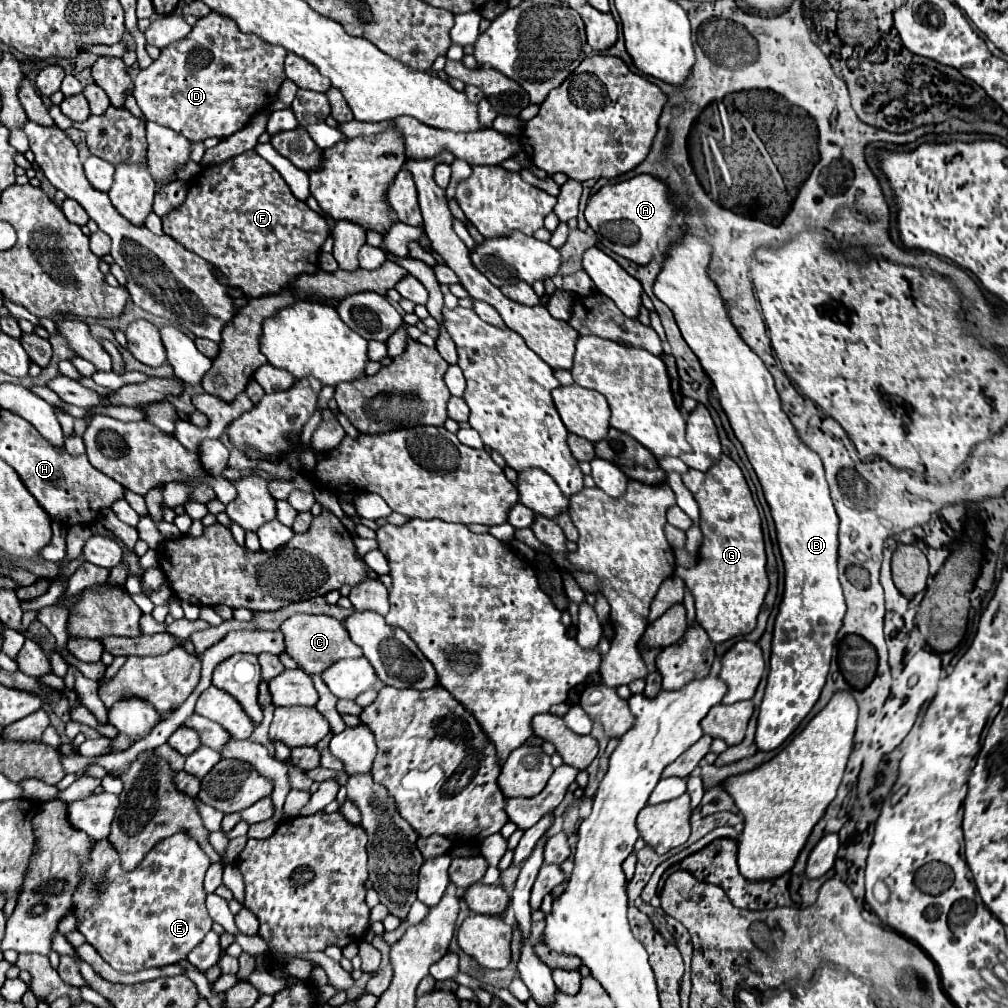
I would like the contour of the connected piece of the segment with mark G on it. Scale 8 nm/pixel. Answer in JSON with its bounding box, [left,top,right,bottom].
[683,454,769,644]

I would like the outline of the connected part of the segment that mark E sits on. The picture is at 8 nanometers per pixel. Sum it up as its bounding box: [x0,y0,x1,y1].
[73,832,213,972]

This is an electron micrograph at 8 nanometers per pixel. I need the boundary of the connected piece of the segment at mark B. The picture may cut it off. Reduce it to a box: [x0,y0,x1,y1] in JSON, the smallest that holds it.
[653,236,847,750]

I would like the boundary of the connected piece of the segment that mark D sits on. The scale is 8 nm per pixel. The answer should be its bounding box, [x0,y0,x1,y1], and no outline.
[133,12,285,142]

